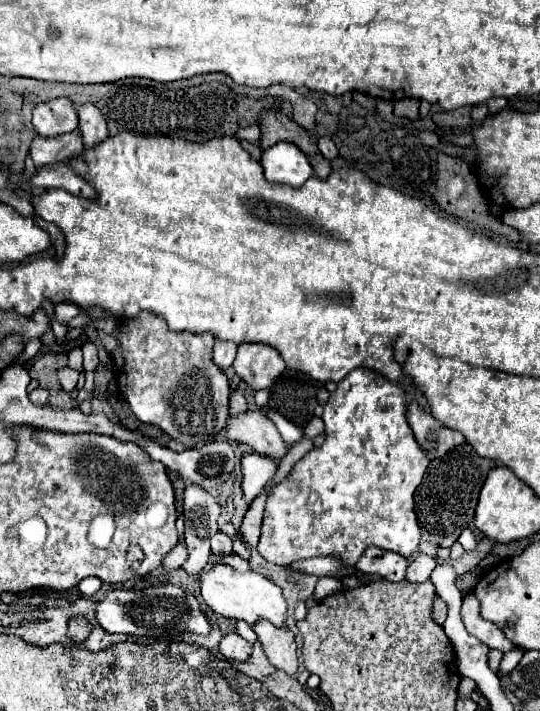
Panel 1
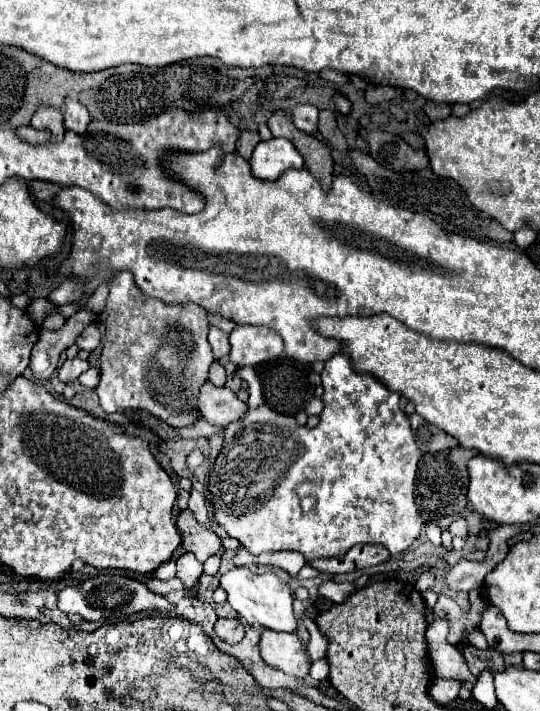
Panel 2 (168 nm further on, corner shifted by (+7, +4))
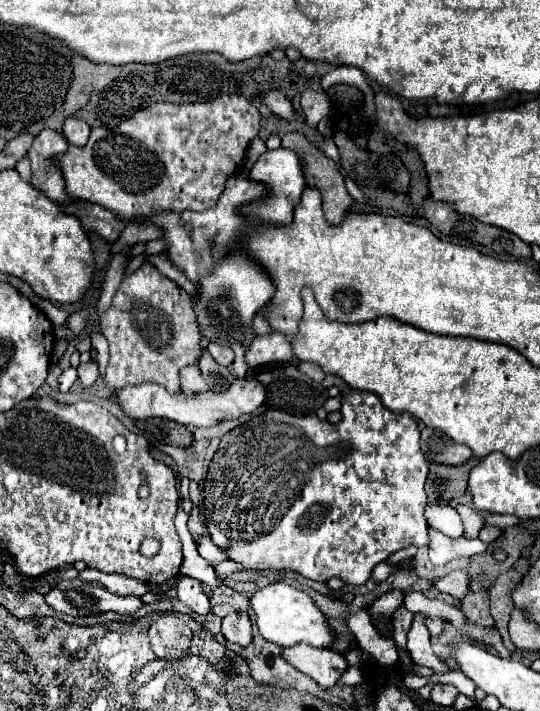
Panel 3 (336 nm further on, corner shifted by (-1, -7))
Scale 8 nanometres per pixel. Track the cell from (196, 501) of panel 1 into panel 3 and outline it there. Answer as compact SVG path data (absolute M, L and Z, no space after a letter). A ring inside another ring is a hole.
M184 576L178 584L178 600L182 604L186 604L190 610L198 612L198 614L208 614L210 612L210 600L208 596L202 592L202 584L194 578Z

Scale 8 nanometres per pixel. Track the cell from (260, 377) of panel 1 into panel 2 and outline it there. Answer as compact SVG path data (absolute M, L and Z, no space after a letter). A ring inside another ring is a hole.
M238 325L230 333L230 347L230 361L238 367L256 367L284 353L282 339L274 329L254 325Z

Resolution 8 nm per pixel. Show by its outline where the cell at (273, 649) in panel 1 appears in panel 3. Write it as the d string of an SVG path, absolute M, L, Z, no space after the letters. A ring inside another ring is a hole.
M296 644L284 648L284 658L300 672L314 678L324 690L336 686L340 676L348 670L348 662L340 652L328 648L314 648L310 644Z

